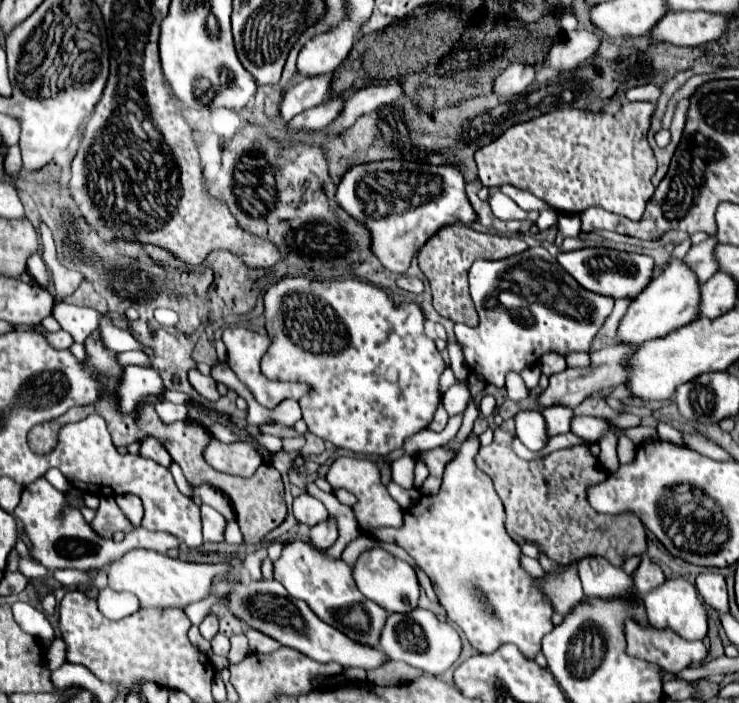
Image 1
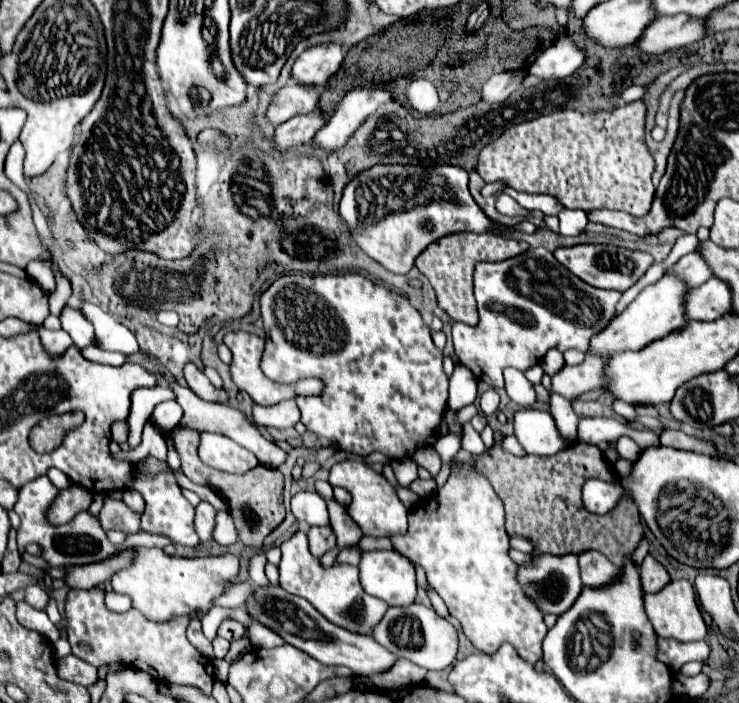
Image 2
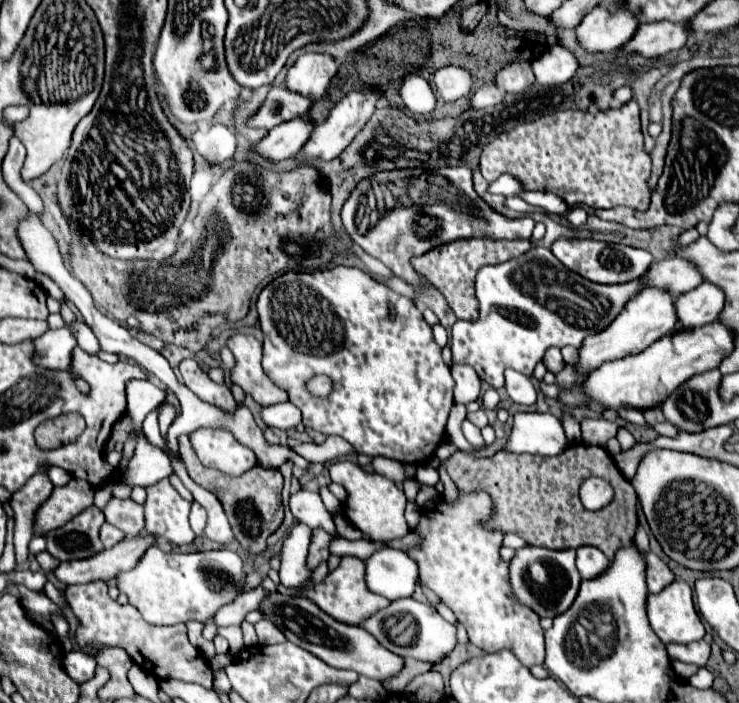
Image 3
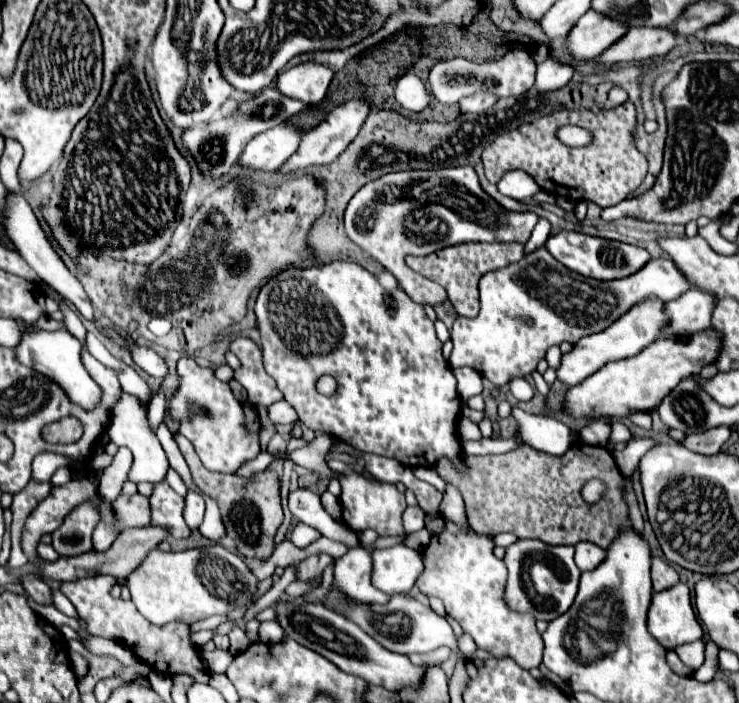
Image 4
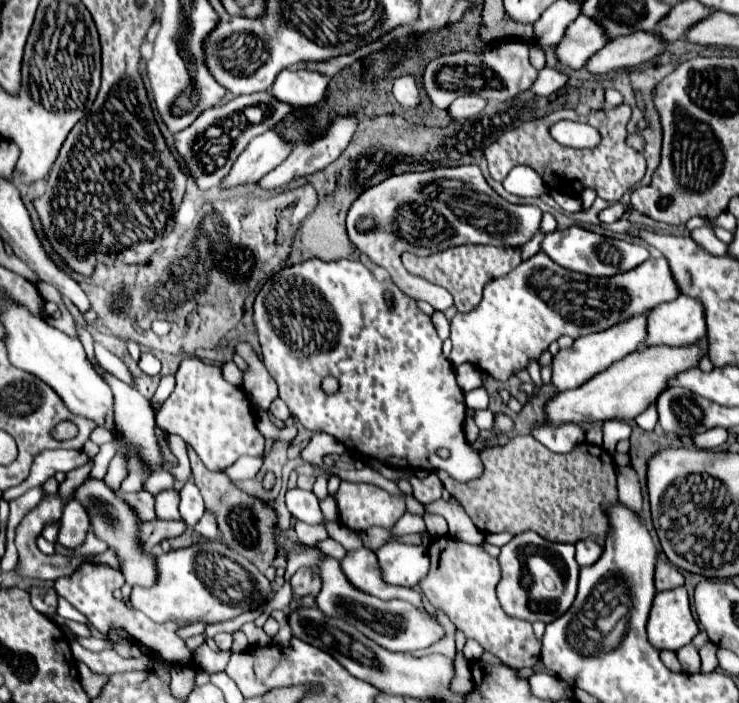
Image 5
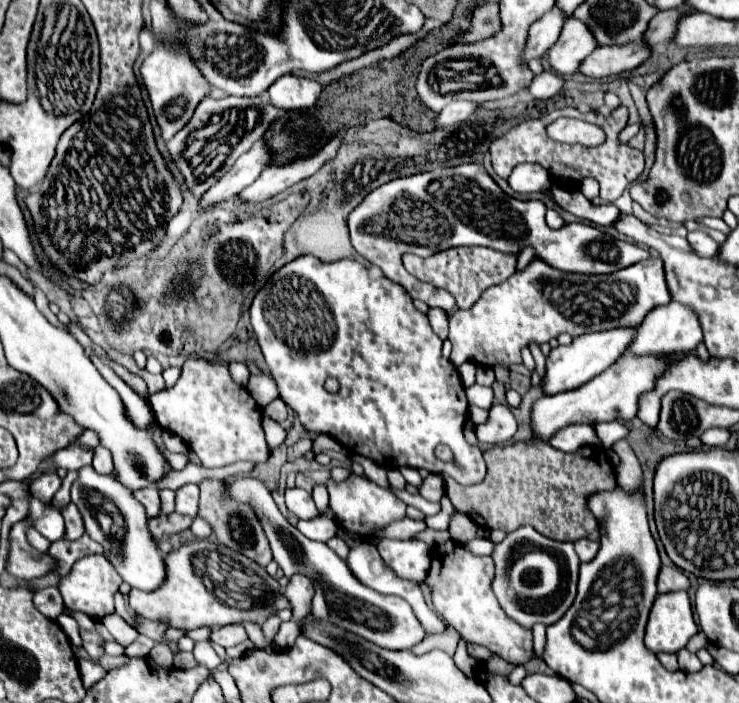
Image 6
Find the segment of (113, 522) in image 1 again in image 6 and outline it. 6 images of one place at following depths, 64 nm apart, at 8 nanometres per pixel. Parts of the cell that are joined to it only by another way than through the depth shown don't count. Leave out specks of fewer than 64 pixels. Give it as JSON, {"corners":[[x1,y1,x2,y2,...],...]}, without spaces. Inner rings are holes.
{"corners":[[156,488,136,490,134,496,144,504,146,512,148,512,148,518,154,518,154,516,160,514,160,492]]}

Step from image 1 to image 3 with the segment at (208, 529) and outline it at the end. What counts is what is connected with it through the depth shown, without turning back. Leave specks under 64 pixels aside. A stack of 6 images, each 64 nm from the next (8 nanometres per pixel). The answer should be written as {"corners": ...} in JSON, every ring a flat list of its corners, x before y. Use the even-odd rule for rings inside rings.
{"corners":[[194,500,192,510,190,510,190,526,200,536,204,532,204,524,206,524,206,510]]}

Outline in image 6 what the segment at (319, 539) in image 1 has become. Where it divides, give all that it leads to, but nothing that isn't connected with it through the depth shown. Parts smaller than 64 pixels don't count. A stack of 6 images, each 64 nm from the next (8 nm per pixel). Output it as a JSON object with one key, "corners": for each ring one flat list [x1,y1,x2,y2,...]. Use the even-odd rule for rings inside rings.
{"corners":[[292,576,290,584,284,590,284,596,292,604,292,616,294,620,304,620,310,612,310,602,314,596,314,586,306,576]]}

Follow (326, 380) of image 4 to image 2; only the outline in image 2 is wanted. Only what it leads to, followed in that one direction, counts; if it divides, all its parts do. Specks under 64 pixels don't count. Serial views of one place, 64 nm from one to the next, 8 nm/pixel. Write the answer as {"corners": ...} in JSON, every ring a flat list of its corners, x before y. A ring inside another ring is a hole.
{"corners":[[228,332,224,336,224,344,230,348,232,352,232,364,230,364,230,374,232,374,232,380,234,384,238,386,240,392,246,392,250,394,250,398,260,404,260,406,272,406,276,402,282,402,282,400,290,400,298,394,322,394,324,392,324,382,320,378,306,378,306,380,300,380,296,382,294,386,286,386,286,384,276,384,272,382,270,378,264,376,262,368,260,368,260,358,262,358,262,352,264,352,264,340,254,336,254,334,248,334,248,332]]}

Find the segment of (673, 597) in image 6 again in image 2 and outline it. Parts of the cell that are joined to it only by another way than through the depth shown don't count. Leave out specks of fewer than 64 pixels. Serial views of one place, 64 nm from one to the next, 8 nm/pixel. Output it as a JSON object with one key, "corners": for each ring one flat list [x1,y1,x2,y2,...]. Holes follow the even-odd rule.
{"corners":[[672,580,658,594,646,594,644,606,646,606,648,620,654,626,654,632,662,638,674,638,680,642,694,642,694,640,704,640,708,634,706,624,702,620,702,614,696,604,694,588,688,580]]}

